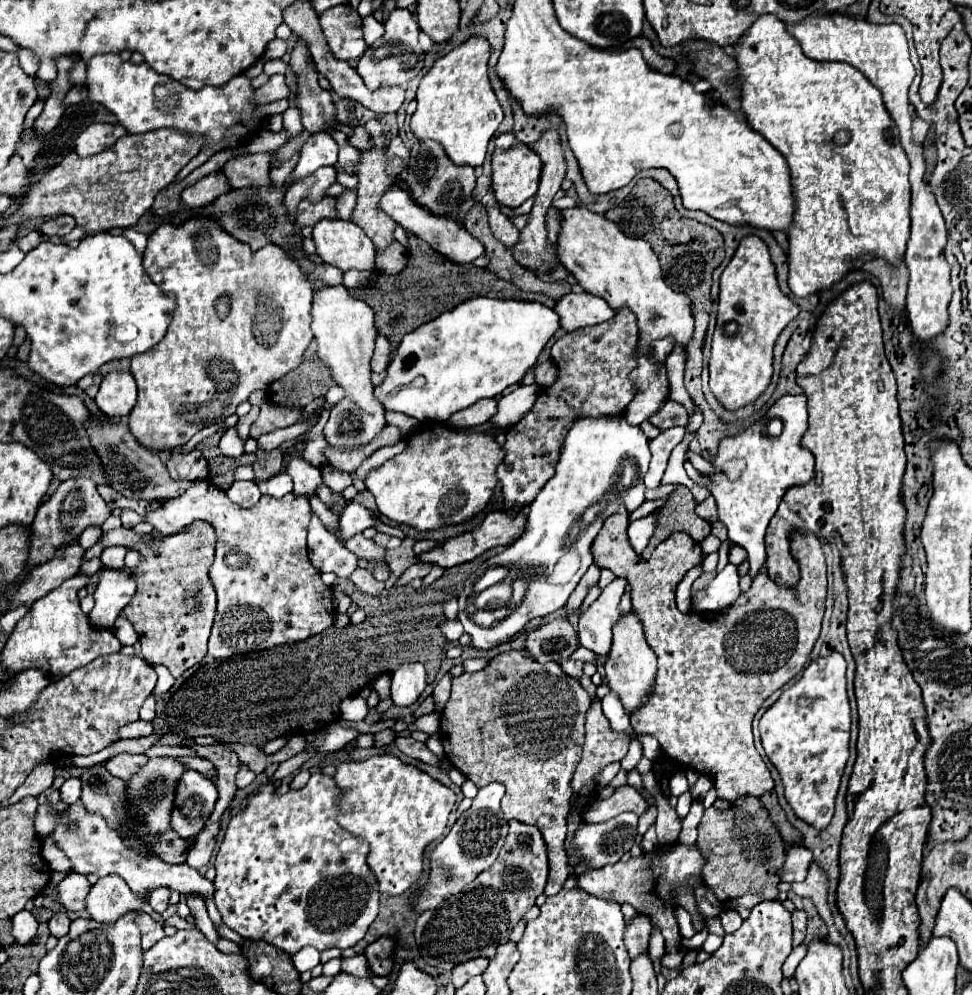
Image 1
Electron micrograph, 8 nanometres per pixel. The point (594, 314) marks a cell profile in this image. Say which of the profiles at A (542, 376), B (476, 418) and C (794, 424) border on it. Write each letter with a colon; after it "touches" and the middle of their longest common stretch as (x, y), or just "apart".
A: apart
B: apart
C: apart

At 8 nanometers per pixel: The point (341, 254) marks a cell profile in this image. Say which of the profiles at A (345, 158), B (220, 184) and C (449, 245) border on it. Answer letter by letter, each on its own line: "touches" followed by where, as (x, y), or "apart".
A: apart
B: apart
C: apart

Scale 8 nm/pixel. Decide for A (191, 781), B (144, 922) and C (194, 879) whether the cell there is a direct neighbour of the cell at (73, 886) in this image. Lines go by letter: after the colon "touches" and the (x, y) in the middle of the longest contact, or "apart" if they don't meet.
A: apart
B: apart
C: touches (78, 872)

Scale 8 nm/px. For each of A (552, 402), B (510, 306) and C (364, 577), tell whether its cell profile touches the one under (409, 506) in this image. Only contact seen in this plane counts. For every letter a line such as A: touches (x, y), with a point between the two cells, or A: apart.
A: touches (501, 461)
B: touches (433, 422)
C: apart

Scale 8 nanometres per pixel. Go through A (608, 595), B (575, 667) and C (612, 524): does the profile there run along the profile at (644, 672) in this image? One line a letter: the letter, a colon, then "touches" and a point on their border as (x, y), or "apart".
A: touches (612, 635)
B: apart
C: touches (653, 653)

